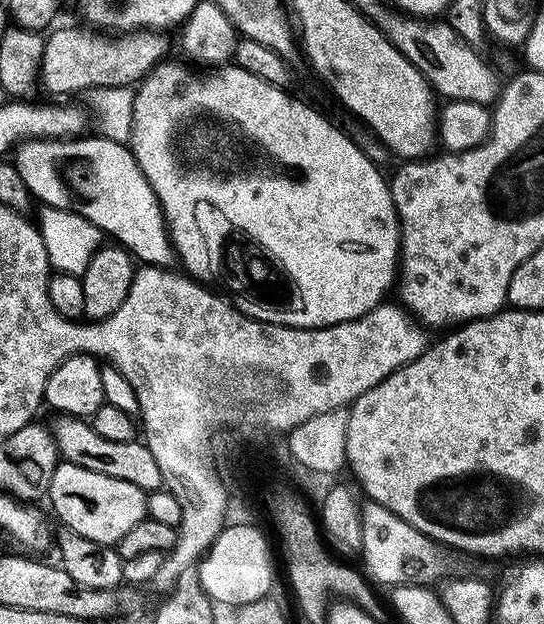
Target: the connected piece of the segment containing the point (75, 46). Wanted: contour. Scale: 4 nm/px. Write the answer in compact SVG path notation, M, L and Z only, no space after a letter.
M80 27L52 29L46 37L39 82L53 94L77 94L93 87L136 85L171 48L171 34L162 29L137 29L113 37Z

